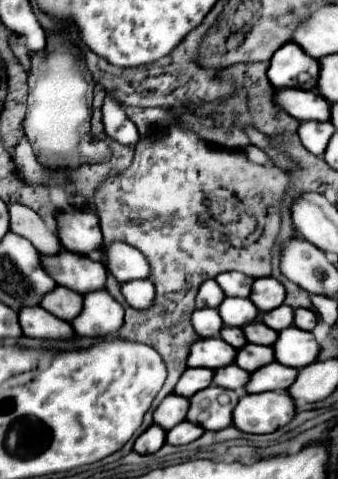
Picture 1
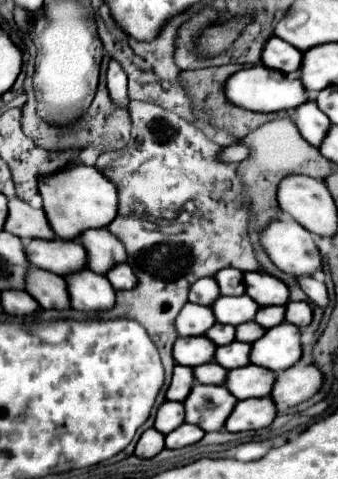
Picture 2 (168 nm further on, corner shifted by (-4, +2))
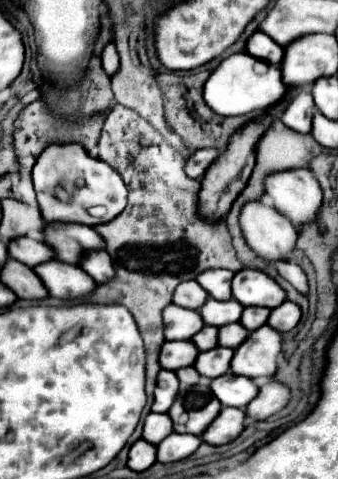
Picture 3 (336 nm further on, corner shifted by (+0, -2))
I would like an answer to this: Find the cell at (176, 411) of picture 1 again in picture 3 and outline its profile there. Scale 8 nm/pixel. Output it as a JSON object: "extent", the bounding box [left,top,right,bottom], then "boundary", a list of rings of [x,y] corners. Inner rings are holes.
{"extent":[143,413,173,445],"boundary":[[[149,413],[143,425],[143,439],[147,439],[153,445],[159,445],[167,435],[173,433],[171,417],[167,413]]]}

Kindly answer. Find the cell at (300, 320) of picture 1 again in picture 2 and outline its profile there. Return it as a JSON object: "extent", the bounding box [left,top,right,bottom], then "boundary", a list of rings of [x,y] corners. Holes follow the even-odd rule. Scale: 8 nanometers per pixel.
{"extent":[285,301,311,327],"boundary":[[[291,301],[285,305],[285,321],[297,327],[305,327],[311,323],[311,307],[303,301]]]}

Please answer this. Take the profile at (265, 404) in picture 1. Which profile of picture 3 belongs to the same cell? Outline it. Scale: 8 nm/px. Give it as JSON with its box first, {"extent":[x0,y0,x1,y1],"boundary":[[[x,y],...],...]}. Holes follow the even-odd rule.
{"extent":[203,407,245,445],"boundary":[[[223,407],[221,413],[217,415],[217,419],[203,433],[203,439],[211,445],[225,445],[225,443],[233,441],[235,437],[239,437],[243,429],[245,429],[243,409]]]}

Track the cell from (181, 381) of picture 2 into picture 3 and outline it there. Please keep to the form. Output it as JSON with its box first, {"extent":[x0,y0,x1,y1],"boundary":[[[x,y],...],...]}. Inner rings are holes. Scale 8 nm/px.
{"extent":[151,369,179,413],"boundary":[[[161,369],[159,377],[157,377],[157,389],[155,389],[155,403],[151,407],[151,411],[155,413],[167,413],[167,409],[171,409],[175,397],[179,393],[179,379],[175,377],[173,371]]]}

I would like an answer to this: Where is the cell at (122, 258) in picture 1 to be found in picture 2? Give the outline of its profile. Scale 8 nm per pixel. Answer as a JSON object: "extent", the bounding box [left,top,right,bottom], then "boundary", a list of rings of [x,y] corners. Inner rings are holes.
{"extent":[77,227,127,275],"boundary":[[[105,227],[87,229],[83,231],[83,235],[79,235],[77,241],[87,249],[87,267],[99,275],[105,275],[113,265],[127,261],[123,243]]]}

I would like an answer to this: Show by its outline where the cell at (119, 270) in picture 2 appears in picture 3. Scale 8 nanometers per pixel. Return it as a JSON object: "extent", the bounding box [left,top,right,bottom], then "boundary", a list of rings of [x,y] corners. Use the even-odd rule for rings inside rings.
{"extent":[81,251,113,285],"boundary":[[[99,251],[99,253],[87,253],[87,257],[83,257],[83,265],[81,269],[85,269],[99,285],[103,285],[103,281],[111,281],[113,279],[113,265],[111,265],[111,257],[107,257],[107,251]]]}

